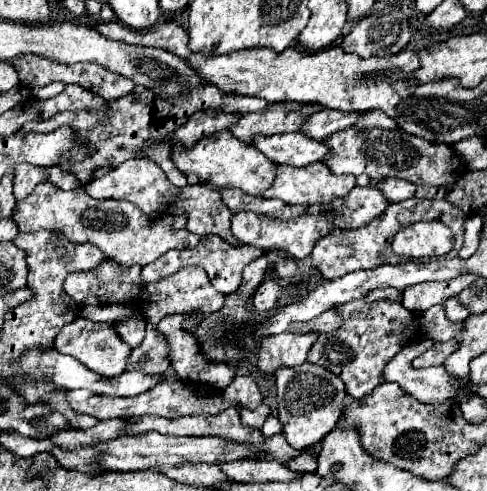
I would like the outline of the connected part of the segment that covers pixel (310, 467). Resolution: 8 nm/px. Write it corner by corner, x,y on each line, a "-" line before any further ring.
302,454
302,456
298,456
298,458
294,458
294,460
288,460
288,462
284,462
290,470
294,470
294,472
314,472
316,470
316,466
318,466
318,462
314,460
314,458
310,458
310,456
306,456
306,454

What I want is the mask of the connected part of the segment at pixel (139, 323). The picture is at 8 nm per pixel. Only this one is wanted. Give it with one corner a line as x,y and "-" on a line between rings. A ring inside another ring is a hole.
124,320
116,326
120,338
130,346
138,346
144,340
144,330
146,330
146,322
144,320

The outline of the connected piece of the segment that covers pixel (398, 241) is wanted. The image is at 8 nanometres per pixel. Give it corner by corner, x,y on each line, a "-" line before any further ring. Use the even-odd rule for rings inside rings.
416,222
394,236
394,252
402,258
444,256
454,246
454,236
442,222

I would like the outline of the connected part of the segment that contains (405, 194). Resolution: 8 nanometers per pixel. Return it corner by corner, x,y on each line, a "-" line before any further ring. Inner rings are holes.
374,178
368,184
370,188
376,188
388,198
388,202
404,202
416,194
416,186
412,182
404,182
400,178
384,178
384,182
374,182

